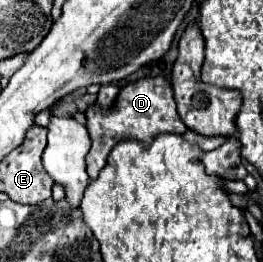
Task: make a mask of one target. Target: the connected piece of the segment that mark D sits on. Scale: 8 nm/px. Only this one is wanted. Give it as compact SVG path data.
M145 77L135 83L129 83L121 89L119 101L111 113L99 113L95 107L87 109L87 131L91 137L91 149L87 153L87 173L91 179L99 175L103 161L107 157L107 149L119 141L119 137L139 137L147 141L147 137L155 137L155 133L185 133L187 127L177 113L177 105L173 99L173 89L165 77Z

